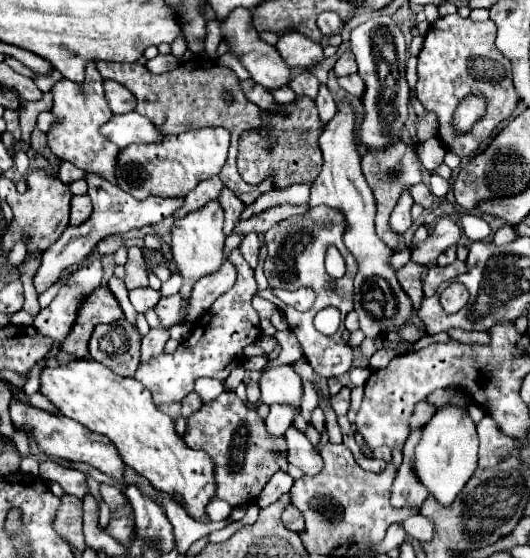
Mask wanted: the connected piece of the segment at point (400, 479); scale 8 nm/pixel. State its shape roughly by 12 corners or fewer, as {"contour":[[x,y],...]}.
{"contour":[[413,431],[403,447],[403,465],[393,487],[391,505],[419,511],[427,489],[411,469],[411,455],[421,437]]}

